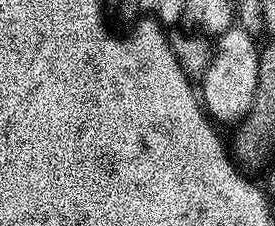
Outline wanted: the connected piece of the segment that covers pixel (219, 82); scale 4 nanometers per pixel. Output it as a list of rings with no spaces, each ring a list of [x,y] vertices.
[[[241,26],[230,28],[217,37],[214,44],[214,57],[208,70],[200,77],[200,99],[207,116],[215,125],[241,125],[253,110],[258,90],[258,53],[259,45]]]

